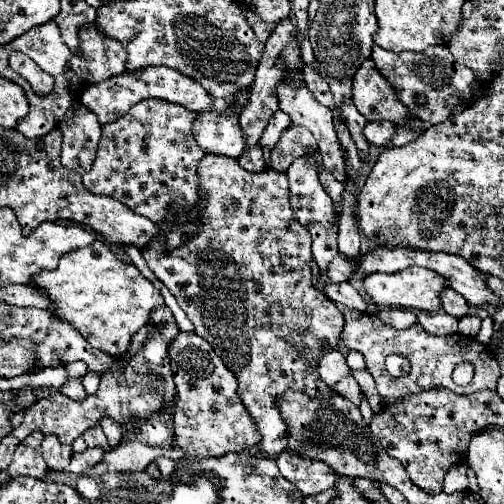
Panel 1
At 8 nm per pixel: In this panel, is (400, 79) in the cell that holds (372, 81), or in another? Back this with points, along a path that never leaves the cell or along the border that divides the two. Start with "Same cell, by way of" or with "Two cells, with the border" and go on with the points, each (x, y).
Two cells, with the border (370, 58), (375, 62), (376, 70), (384, 75), (385, 81), (388, 81), (389, 85), (392, 85), (392, 88), (397, 92), (397, 99), (405, 107)

